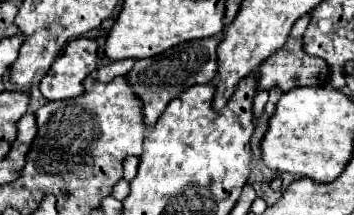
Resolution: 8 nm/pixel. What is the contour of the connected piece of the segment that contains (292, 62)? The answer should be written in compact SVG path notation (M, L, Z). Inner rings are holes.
M301 16L295 22L295 28L291 28L291 36L287 38L287 44L283 44L283 48L279 48L279 52L275 52L275 56L269 56L267 62L263 62L259 66L261 78L259 78L259 88L269 92L273 86L281 88L283 92L289 92L291 88L297 86L323 86L329 82L329 66L323 58L317 56L307 56L307 52L303 52L303 32L309 24L311 16Z

